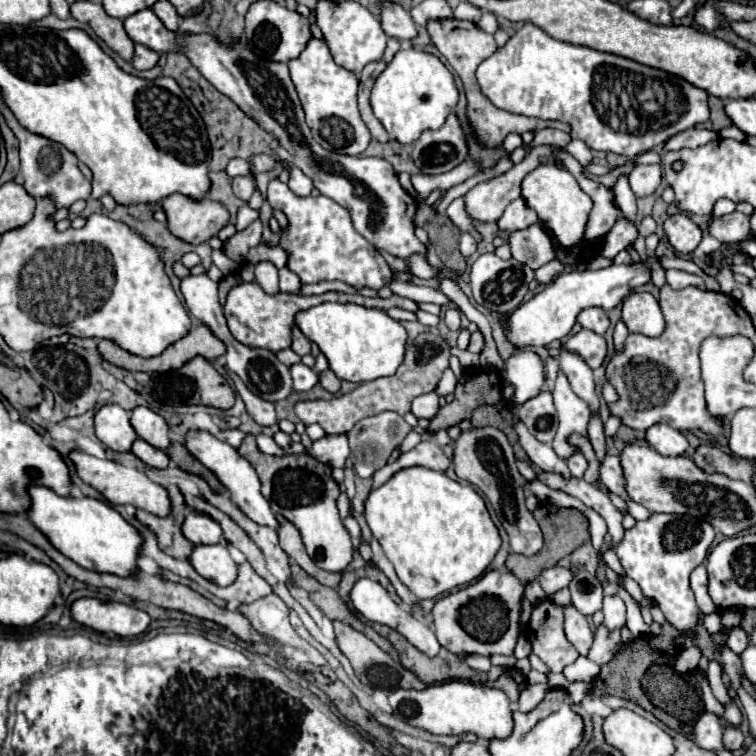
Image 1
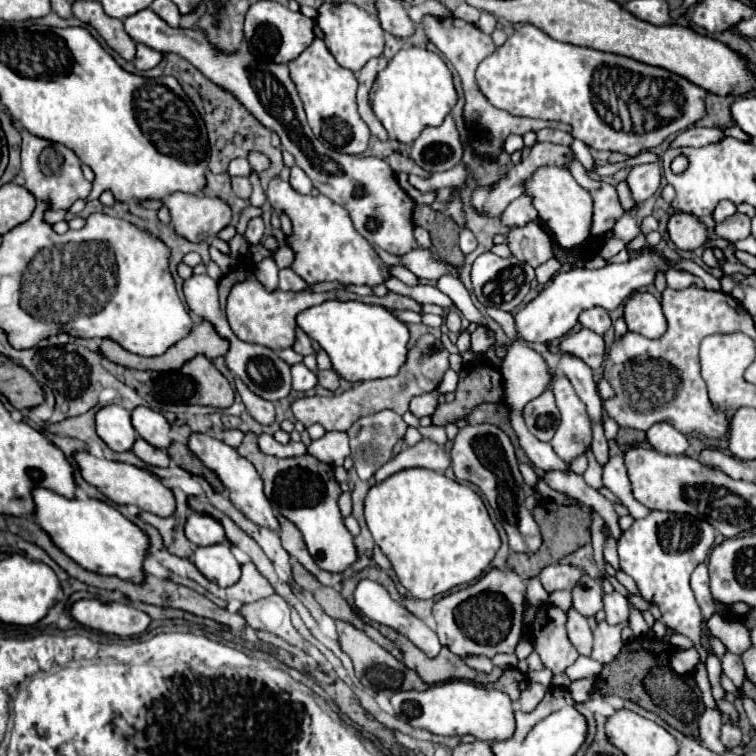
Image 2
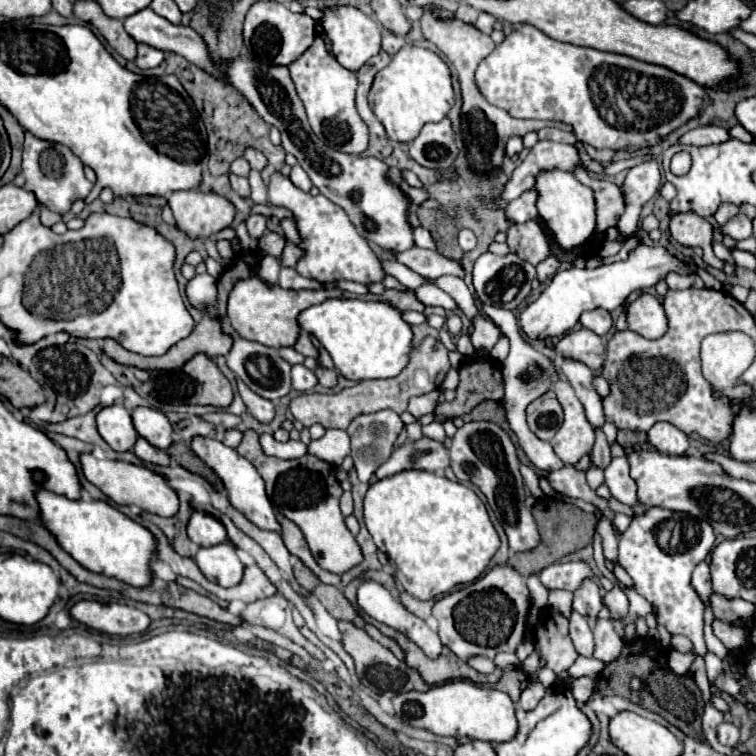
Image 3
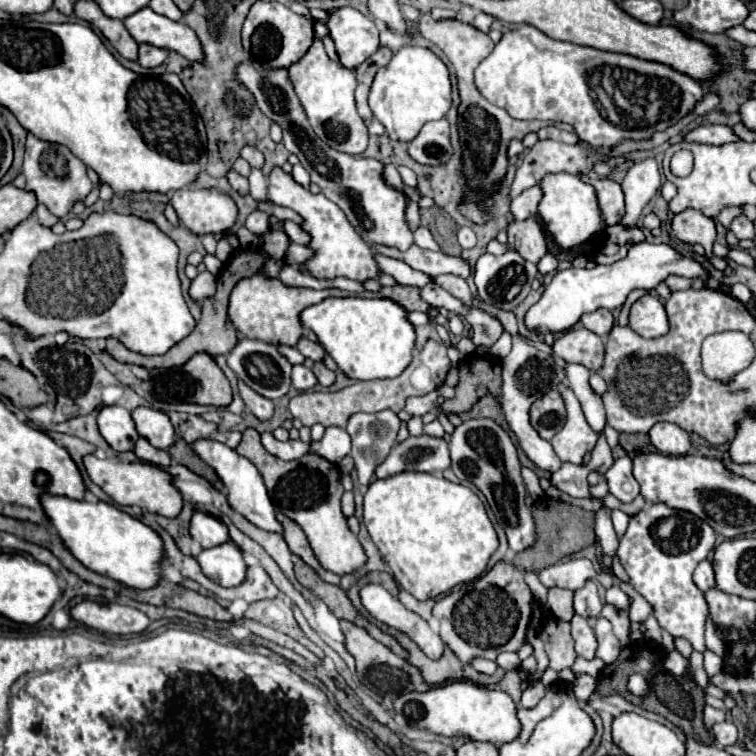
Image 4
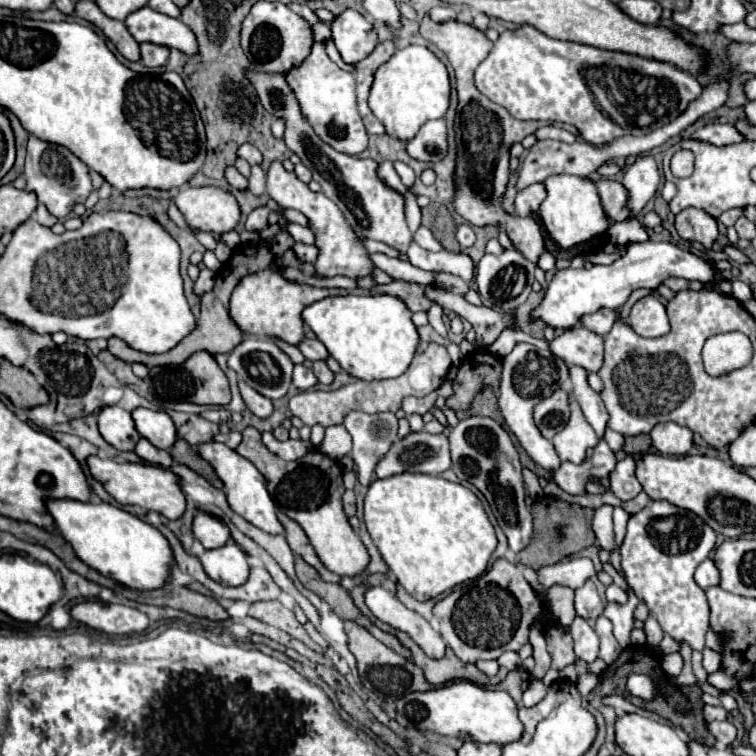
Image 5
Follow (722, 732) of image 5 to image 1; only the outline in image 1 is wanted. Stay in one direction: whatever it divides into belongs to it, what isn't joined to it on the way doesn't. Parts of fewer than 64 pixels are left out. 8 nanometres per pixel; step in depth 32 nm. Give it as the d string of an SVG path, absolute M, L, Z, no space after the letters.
M726 726L724 728L724 746L728 748L728 750L738 750L738 748L742 748L742 742L744 742L744 736L742 736L742 732L740 732L740 728L736 728L736 726Z

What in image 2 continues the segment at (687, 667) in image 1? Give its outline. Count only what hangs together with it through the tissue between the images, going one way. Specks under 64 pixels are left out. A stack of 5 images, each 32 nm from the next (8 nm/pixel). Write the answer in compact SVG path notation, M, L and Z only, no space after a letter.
M692 648L692 650L686 650L686 652L674 652L672 658L670 658L670 666L676 674L686 674L692 670L692 666L698 662L698 652Z

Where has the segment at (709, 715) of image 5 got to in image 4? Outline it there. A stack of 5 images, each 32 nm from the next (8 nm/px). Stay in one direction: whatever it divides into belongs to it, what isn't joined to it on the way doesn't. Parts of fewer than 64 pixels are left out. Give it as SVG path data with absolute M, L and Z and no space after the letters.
M704 706L704 724L706 724L706 728L708 728L708 732L713 739L713 744L715 744L715 739L712 733L712 724L716 724L716 722L724 722L724 720L726 720L726 712L724 712L724 710L718 710L718 708L712 708L712 706Z

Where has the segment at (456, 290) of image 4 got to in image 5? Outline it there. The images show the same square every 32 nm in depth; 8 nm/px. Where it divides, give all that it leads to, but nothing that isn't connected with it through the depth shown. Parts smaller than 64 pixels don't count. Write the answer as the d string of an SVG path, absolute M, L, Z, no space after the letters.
M442 272L442 274L436 276L436 284L442 286L444 290L448 290L448 292L454 292L454 294L464 294L468 290L468 282L464 282L458 276L446 274L446 272Z

